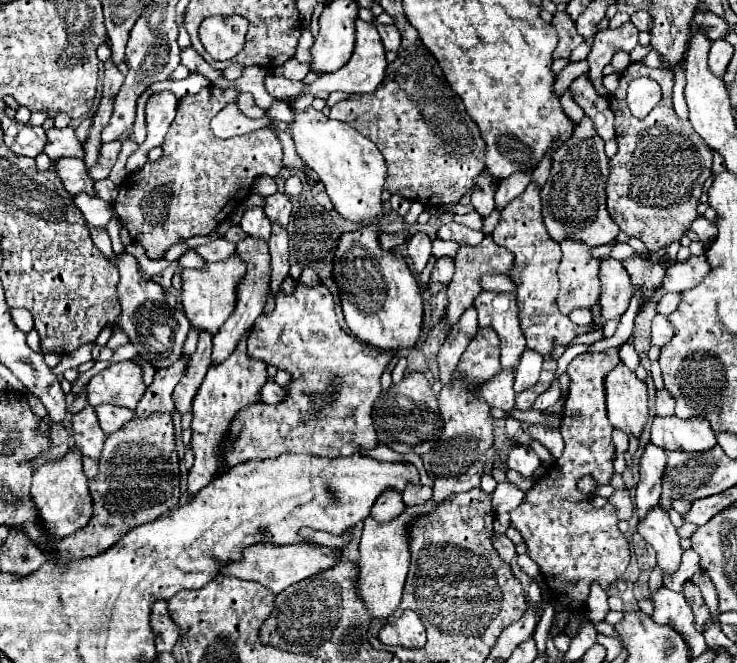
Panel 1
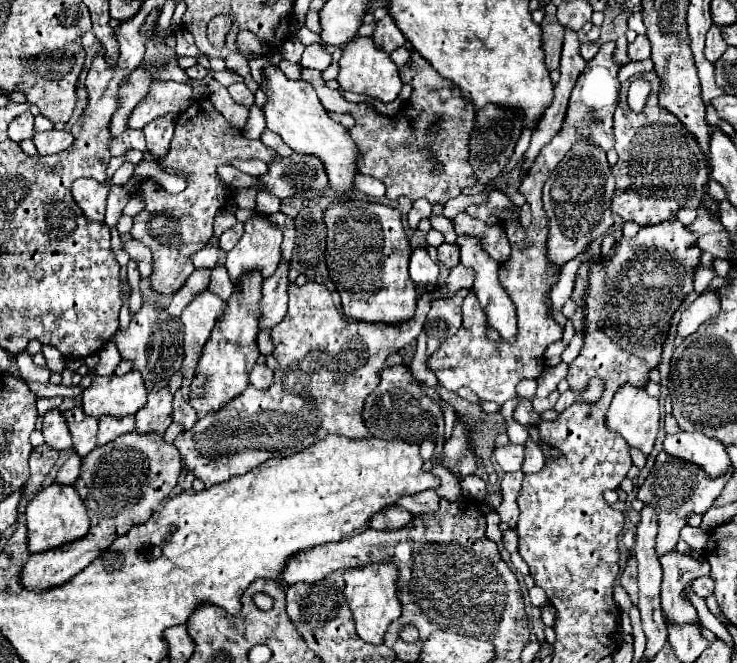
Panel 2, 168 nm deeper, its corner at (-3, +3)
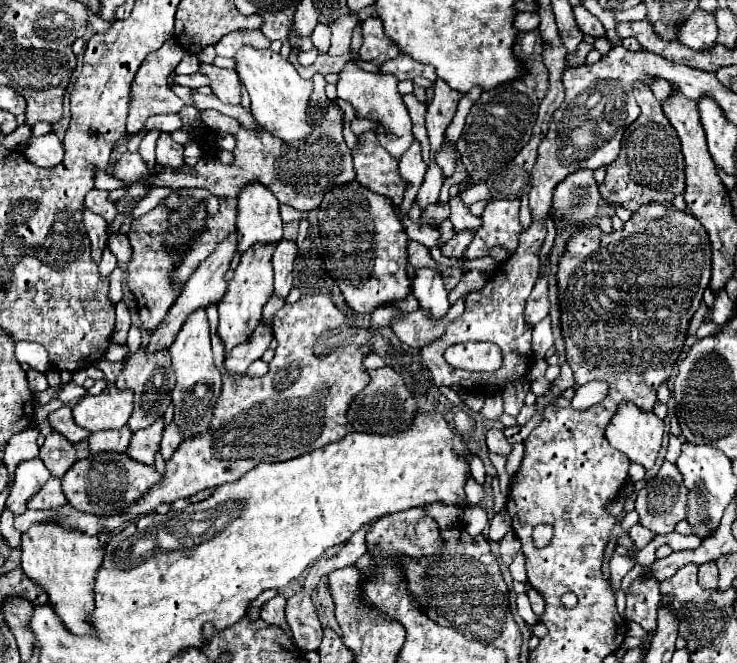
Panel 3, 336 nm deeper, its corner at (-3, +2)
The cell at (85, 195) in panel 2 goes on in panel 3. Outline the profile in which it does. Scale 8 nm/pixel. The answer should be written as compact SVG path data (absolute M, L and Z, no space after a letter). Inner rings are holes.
M85 207L83 209L83 223L85 223L87 235L91 239L91 255L99 263L103 247L105 247L105 239L107 239L107 221L101 215L97 215Z

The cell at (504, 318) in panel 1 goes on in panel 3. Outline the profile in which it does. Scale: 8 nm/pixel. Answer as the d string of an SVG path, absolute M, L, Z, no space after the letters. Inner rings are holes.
M451 197L449 207L451 207L449 219L451 219L455 231L477 231L479 229L481 219L479 217L473 217L459 197Z

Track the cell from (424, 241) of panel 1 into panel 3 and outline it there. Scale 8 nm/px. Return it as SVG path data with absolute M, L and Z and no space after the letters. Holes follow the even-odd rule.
M421 267L415 271L413 295L417 297L423 309L431 311L433 317L443 317L451 307L447 301L447 289L443 287L443 279L439 271L433 271L429 267Z

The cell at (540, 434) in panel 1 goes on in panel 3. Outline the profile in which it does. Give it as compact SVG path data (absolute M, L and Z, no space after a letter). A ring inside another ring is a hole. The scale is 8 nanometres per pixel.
M527 379L509 381L507 387L503 389L505 413L509 413L511 417L517 417L517 413L519 413L521 407L525 405L525 395L527 395L527 391L529 391L529 383L527 383Z

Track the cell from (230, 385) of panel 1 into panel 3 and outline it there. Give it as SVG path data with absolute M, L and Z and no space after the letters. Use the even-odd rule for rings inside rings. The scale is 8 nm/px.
M253 245L245 255L241 257L233 279L227 285L227 293L223 295L219 303L219 327L217 335L225 345L225 355L239 343L245 343L245 339L253 333L253 329L261 321L261 309L267 303L267 299L273 295L273 267L271 267L271 255L275 251L275 245Z

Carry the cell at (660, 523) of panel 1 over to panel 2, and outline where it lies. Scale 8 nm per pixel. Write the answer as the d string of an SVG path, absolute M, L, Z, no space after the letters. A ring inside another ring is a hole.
M677 550L659 558L663 566L661 582L661 610L667 624L697 624L695 606L685 598L683 588L687 582L709 574L709 564L697 562L691 556L683 556Z

